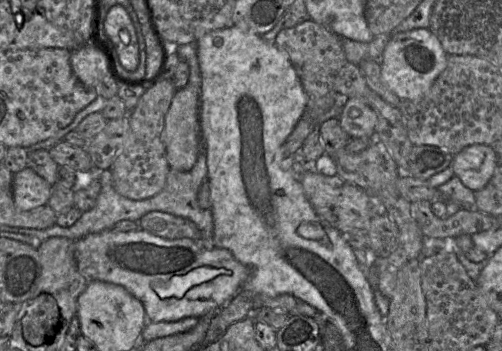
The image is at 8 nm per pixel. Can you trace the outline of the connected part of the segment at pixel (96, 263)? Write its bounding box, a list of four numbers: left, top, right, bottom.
[74,228,251,322]

